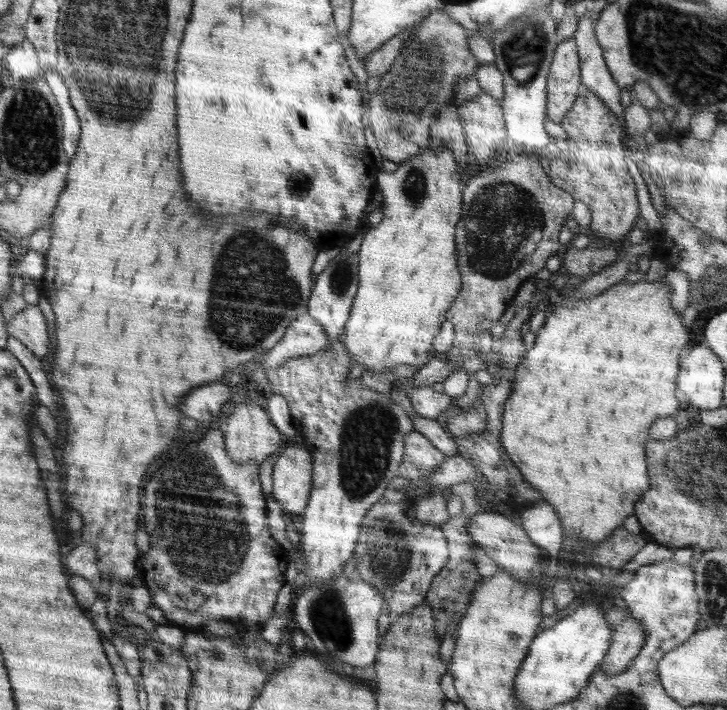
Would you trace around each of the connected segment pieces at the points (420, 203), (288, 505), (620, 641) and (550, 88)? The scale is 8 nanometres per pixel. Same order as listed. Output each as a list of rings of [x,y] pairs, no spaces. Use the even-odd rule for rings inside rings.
[[[432,144],[425,149],[422,149],[413,157],[405,159],[404,163],[399,163],[398,168],[394,172],[381,172],[377,175],[378,189],[383,194],[383,208],[381,209],[382,217],[377,225],[367,228],[367,233],[364,235],[364,241],[360,251],[357,252],[359,258],[359,283],[356,296],[353,300],[353,307],[350,310],[349,319],[346,321],[346,342],[345,349],[348,351],[351,361],[357,360],[359,363],[366,366],[365,371],[374,372],[389,372],[396,365],[412,365],[415,367],[424,366],[429,360],[432,360],[437,351],[433,347],[434,337],[439,333],[441,324],[446,321],[447,310],[457,297],[461,289],[461,276],[458,272],[456,244],[454,244],[454,232],[457,222],[460,220],[460,212],[462,212],[463,187],[460,186],[461,174],[456,159],[450,148],[442,146],[442,148],[434,147]]]
[[[285,444],[274,461],[271,494],[283,506],[288,516],[302,514],[307,507],[313,483],[313,458],[310,451],[300,444]]]
[[[620,608],[608,610],[604,619],[610,625],[611,644],[598,668],[602,669],[603,673],[615,676],[625,672],[638,657],[646,642],[647,632],[630,612]]]
[[[573,39],[559,41],[547,76],[546,117],[554,123],[560,123],[575,104],[576,98],[583,91],[580,61],[577,44]]]

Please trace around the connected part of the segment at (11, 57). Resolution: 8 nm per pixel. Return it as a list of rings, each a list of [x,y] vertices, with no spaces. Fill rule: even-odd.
[[[25,38],[24,41],[14,45],[5,54],[6,68],[16,81],[28,77],[38,77],[41,66],[38,62],[37,52],[32,43]]]

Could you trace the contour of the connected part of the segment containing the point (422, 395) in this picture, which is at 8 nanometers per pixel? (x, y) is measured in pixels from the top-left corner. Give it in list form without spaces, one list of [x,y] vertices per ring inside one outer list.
[[[418,386],[412,388],[407,397],[420,416],[436,420],[450,406],[452,396],[436,392],[433,386]]]

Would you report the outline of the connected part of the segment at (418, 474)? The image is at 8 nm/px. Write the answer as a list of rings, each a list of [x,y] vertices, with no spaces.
[[[413,430],[405,436],[405,449],[399,466],[399,475],[417,484],[426,480],[447,456],[423,434]]]

